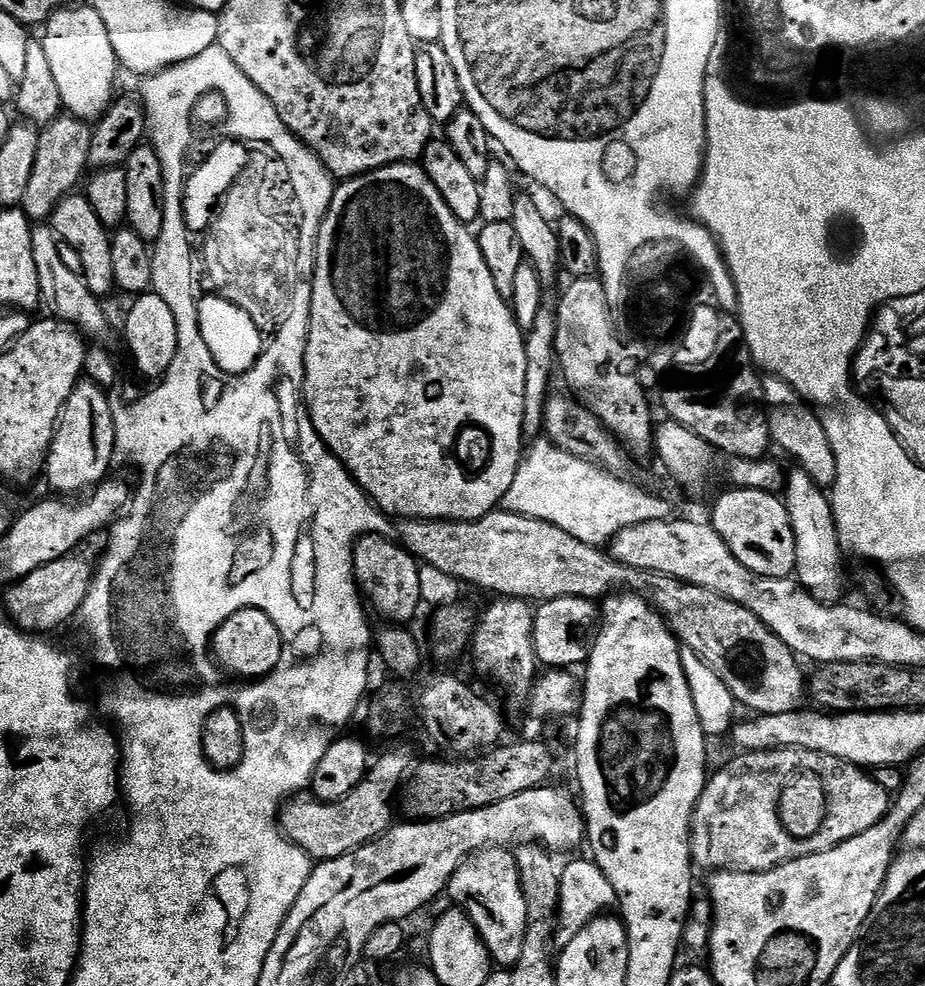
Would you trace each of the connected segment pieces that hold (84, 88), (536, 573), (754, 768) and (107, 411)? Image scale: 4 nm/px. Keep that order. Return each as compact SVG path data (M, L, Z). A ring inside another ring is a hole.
M91 6L60 8L43 25L42 43L46 59L54 74L62 102L71 115L85 122L95 122L112 105L116 88L116 68L118 61L114 46L110 46L110 34L106 22Z
M503 510L491 512L477 520L401 519L398 524L398 540L421 565L437 568L445 575L453 576L461 585L473 584L476 588L496 592L492 594L497 597L519 596L529 602L540 602L577 596L596 602L617 590L639 594L664 617L668 629L681 645L694 650L694 654L698 654L702 662L710 666L710 670L714 670L722 682L726 682L730 694L741 709L749 708L749 713L761 716L801 711L800 699L805 699L806 696L806 676L800 673L800 668L796 665L796 653L790 651L786 642L774 635L759 618L750 614L750 610L730 602L730 598L722 598L709 588L687 584L669 576L659 576L657 572L639 572L636 568L618 563L599 547L578 541L550 522ZM748 659L752 659L753 664L739 664L739 660Z
M772 748L769 752L744 752L736 754L732 761L721 772L711 773L710 779L705 783L702 794L696 803L696 809L692 815L692 859L695 867L708 868L707 870L731 870L733 872L765 872L771 868L777 868L779 864L785 864L788 860L797 860L810 854L818 854L870 830L878 821L884 819L890 807L888 792L876 780L871 780L865 769L856 767L855 764L847 764L826 754L818 754L801 748Z
M81 382L66 398L66 406L60 411L60 421L56 423L56 430L52 434L52 444L48 448L46 457L46 476L48 484L56 494L84 494L96 487L109 475L108 467L116 456L116 427L112 417L113 401L108 400L109 393L97 384Z

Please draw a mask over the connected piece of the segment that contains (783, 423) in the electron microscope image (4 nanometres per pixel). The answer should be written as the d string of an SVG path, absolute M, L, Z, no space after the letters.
M771 374L765 375L762 380L762 403L766 409L772 444L780 447L790 459L796 460L792 462L810 474L819 488L831 489L836 483L836 459L830 438L826 430L822 430L822 422L816 416L816 409L801 398L790 382Z

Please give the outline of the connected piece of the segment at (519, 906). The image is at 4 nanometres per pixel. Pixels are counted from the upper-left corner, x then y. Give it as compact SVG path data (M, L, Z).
M486 848L475 854L460 865L457 872L452 875L447 895L452 895L451 903L459 906L480 933L481 940L488 948L488 955L500 966L515 966L518 958L522 958L522 942L526 938L526 898L522 898L522 886L516 869L516 858L511 851L502 848Z

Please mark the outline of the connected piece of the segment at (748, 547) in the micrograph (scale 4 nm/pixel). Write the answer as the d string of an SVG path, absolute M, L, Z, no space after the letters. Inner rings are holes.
M733 487L732 492L724 492L716 500L712 508L710 523L712 528L730 546L734 558L746 566L746 570L754 570L754 574L762 574L766 578L789 579L796 570L796 547L794 546L794 530L790 526L788 511L779 495L772 495L758 489Z

